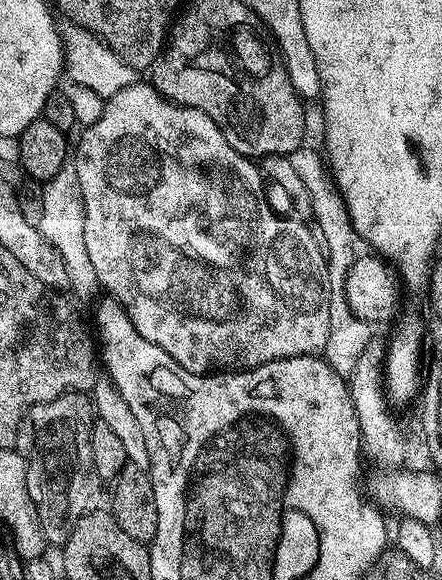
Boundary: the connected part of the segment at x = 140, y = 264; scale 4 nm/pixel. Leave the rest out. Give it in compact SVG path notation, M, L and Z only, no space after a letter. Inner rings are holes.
M136 83L117 91L117 95L106 98L101 117L92 125L86 126L81 133L83 134L80 135L79 142L76 145L74 142L73 145L73 164L77 171L77 183L81 183L81 195L85 207L85 247L89 250L89 263L93 263L93 267L97 270L97 279L100 286L122 305L124 311L129 315L133 327L137 327L137 331L143 338L149 343L161 347L161 351L168 353L185 371L204 375L210 374L212 371L255 369L259 365L264 365L270 361L280 361L286 357L313 357L322 354L325 341L329 339L329 299L331 298L331 284L327 274L327 254L324 246L321 244L316 230L306 220L296 219L294 216L291 216L292 218L282 217L281 214L274 213L271 210L271 205L267 202L267 193L263 190L265 178L260 166L252 158L233 151L233 147L229 147L229 139L225 139L225 135L219 130L217 123L213 123L213 119L209 119L209 115L205 115L199 109L179 105L176 101L168 101L150 83L144 83L144 85Z

